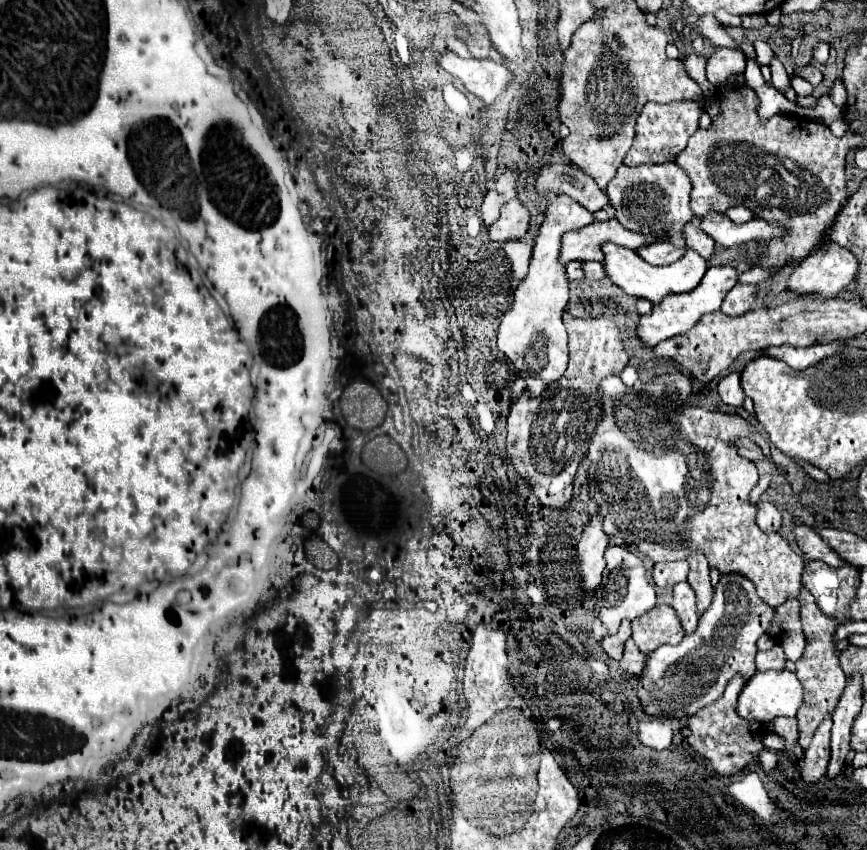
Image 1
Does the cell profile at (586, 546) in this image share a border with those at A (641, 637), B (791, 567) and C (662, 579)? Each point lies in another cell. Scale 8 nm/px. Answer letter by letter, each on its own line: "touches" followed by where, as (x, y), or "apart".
A: apart
B: touches (603, 527)
C: apart

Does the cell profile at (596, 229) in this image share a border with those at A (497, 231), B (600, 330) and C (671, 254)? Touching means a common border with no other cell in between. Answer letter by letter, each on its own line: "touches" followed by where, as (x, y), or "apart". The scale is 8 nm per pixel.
A: apart
B: apart
C: touches (649, 244)

